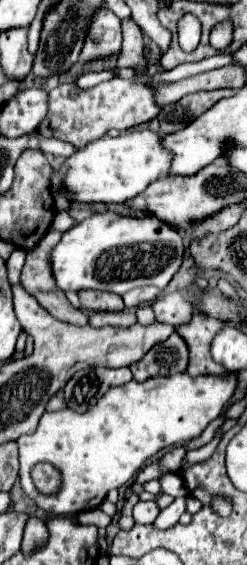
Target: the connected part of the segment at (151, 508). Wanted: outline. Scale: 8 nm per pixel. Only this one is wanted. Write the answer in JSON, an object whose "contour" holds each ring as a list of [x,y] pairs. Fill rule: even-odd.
{"contour":[[[137,502],[133,508],[133,518],[137,524],[151,524],[159,514],[155,502]]]}

